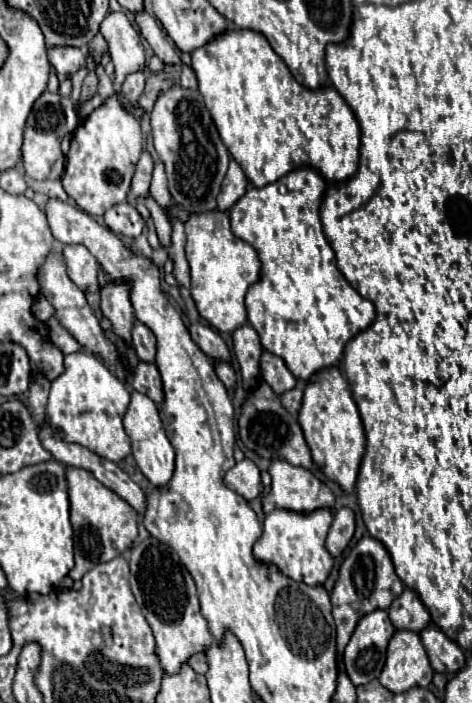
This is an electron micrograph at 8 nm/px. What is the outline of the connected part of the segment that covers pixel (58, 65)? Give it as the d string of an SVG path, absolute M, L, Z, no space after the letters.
M71 46L47 48L47 54L59 76L75 74L81 66L85 66L85 54L81 48L71 48Z

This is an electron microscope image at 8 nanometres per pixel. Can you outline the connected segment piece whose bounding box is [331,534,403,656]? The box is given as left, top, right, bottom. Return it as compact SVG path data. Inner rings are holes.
M363 536L357 546L349 552L349 556L343 560L339 568L339 578L331 590L331 604L333 604L333 620L337 626L337 654L343 654L343 648L347 646L357 622L361 616L381 608L385 610L395 596L403 592L403 582L393 570L391 556L387 548L375 540L373 536Z

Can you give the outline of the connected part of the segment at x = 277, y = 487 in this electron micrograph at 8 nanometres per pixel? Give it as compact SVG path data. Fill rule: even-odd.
M273 460L269 466L271 492L263 498L263 512L269 514L277 508L295 512L313 512L315 508L331 508L335 502L333 492L315 474L285 460Z

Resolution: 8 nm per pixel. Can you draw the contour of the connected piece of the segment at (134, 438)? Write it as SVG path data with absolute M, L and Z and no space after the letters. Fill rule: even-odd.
M131 392L131 404L129 404L129 410L123 418L123 424L125 424L125 432L127 436L131 438L131 452L133 452L133 458L137 462L137 468L143 472L143 476L155 486L155 488L161 488L163 484L167 484L173 476L173 468L175 468L175 450L163 430L163 424L161 424L161 418L159 418L159 410L157 410L157 404L141 394L141 392Z

